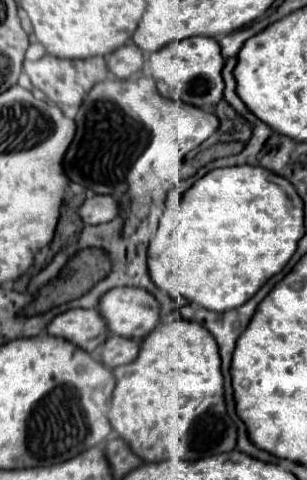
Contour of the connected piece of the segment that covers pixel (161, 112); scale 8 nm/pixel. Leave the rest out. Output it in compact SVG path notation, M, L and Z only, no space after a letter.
M144 74L134 80L110 78L96 84L84 98L76 116L76 138L64 158L64 170L72 182L82 184L96 194L112 194L120 198L128 192L128 172L156 138L162 162L162 148L166 148L166 144L174 144L180 154L186 156L196 150L218 124L216 114L208 112L206 116L200 108L160 96L154 80Z

